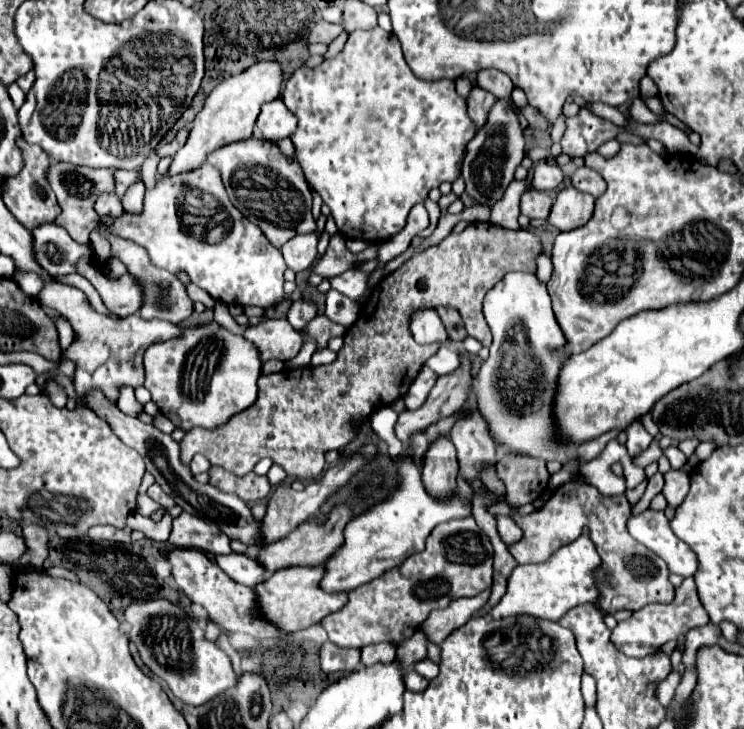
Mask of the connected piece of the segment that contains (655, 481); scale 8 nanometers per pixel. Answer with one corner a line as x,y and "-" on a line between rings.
657,472
653,478
649,478
649,486
647,486
643,498
633,506
633,510
643,510
643,508
653,500
653,496
655,496
657,492
661,492
661,490
663,490
663,474

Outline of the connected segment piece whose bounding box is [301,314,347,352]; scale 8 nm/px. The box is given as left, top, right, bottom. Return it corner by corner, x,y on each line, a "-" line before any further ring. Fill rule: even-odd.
325,314
317,315
301,334
305,336
313,336
317,340
317,350
323,350
328,347
328,342
333,337
343,337
346,334
346,328
329,320

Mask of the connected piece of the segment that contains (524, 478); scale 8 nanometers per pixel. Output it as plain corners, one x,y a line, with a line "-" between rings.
509,452
497,464
495,472
505,484
505,502
521,506
541,496
549,482
549,472
541,458

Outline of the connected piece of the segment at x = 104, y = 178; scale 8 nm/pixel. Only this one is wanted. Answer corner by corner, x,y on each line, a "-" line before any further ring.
53,162
49,168
49,184
57,196
57,202
61,206
61,214
57,216
55,224
65,226
97,226
97,214
93,210
95,200
101,194
113,194
115,192
115,170
109,168
85,168
85,166
73,166
63,162

